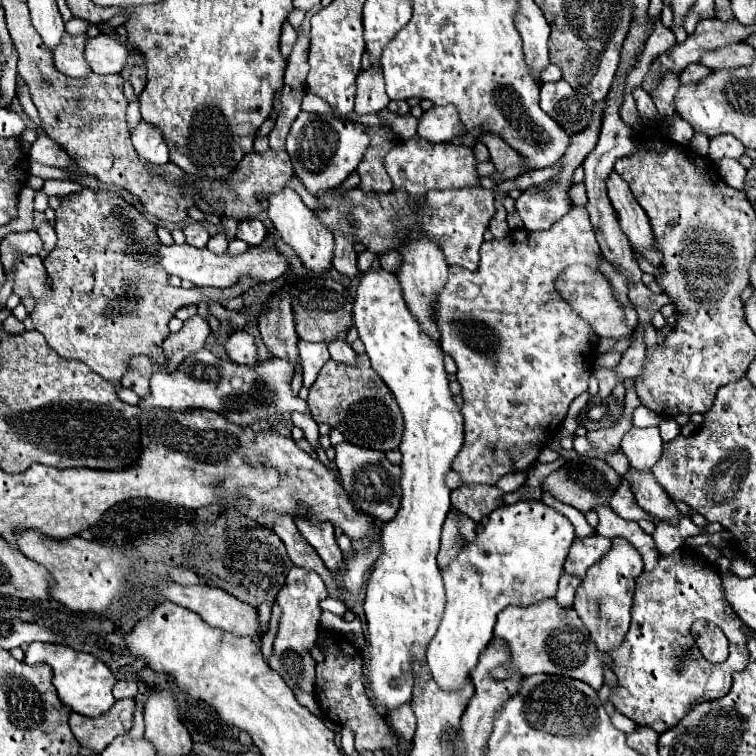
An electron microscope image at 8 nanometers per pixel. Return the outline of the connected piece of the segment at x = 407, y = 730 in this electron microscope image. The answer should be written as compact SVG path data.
M412 700L398 706L398 708L394 708L390 712L390 726L398 736L402 736L406 740L412 740L414 730L416 730L416 718L414 718L414 712L412 712Z

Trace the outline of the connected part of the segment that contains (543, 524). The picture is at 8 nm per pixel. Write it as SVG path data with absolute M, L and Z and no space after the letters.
M522 500L510 506L502 506L490 514L488 524L478 534L476 544L468 544L450 564L450 568L442 570L448 602L440 628L426 650L428 668L442 690L456 692L470 680L470 672L478 664L478 656L492 640L492 628L498 612L502 612L506 606L530 606L556 596L556 586L572 542L574 526L570 520L540 500Z

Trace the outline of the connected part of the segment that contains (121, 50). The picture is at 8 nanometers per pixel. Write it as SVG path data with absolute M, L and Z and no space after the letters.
M106 34L86 38L84 58L94 74L120 74L126 64L126 56L126 46L118 44L114 38Z

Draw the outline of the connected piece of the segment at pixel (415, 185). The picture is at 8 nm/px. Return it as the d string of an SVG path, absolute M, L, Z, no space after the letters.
M418 136L406 142L398 142L396 148L392 148L386 154L386 172L394 182L394 190L404 188L406 192L416 192L414 198L420 198L428 190L446 190L446 188L468 188L476 186L478 172L472 148L462 144L430 144L428 140L420 140Z

